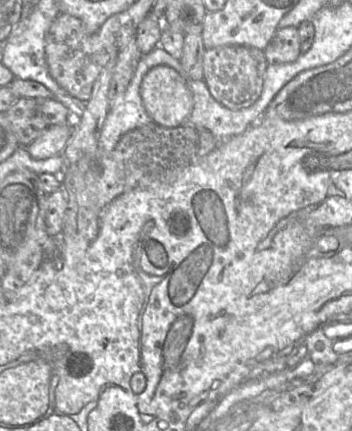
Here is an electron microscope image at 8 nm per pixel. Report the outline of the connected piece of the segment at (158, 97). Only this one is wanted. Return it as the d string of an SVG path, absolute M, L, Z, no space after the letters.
M166 65L156 66L144 76L142 102L155 123L168 128L187 123L194 106L188 80L184 73Z

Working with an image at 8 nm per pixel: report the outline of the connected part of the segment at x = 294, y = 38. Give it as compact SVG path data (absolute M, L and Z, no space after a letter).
M297 27L277 29L275 35L264 49L268 64L292 63L301 54Z

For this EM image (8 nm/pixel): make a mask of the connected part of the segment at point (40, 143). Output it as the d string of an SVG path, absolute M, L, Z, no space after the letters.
M70 114L68 123L49 126L33 142L24 147L34 159L46 159L62 154L78 121L79 118L74 118Z

